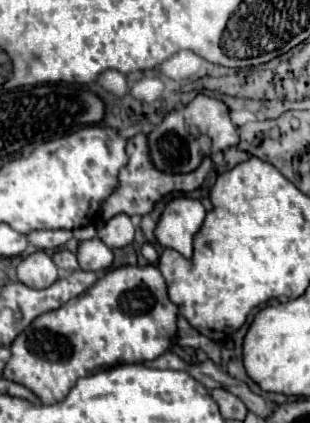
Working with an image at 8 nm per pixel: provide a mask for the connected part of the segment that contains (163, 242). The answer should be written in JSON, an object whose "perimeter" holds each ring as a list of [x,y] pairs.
{"perimeter":[[[186,196],[174,198],[166,204],[154,236],[160,246],[172,248],[184,258],[190,258],[194,250],[194,234],[202,228],[204,218],[206,210],[198,200]]]}

